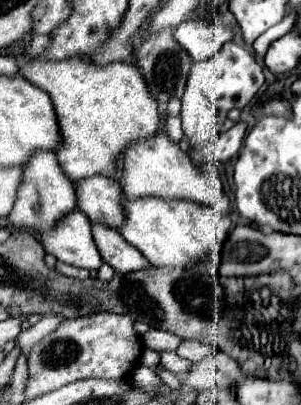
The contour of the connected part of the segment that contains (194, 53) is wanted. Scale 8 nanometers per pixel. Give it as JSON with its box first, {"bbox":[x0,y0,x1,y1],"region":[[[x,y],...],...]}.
{"bbox":[173,21,233,61],"region":[[[183,21],[173,29],[173,39],[191,55],[195,61],[203,61],[221,49],[221,43],[229,41],[233,31],[229,27],[217,27],[211,21]]]}

